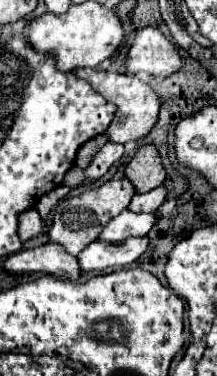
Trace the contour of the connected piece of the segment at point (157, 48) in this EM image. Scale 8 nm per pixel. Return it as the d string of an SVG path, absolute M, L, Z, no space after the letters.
M145 27L135 35L135 41L125 57L125 69L131 75L145 73L167 77L181 69L177 47L155 27Z

